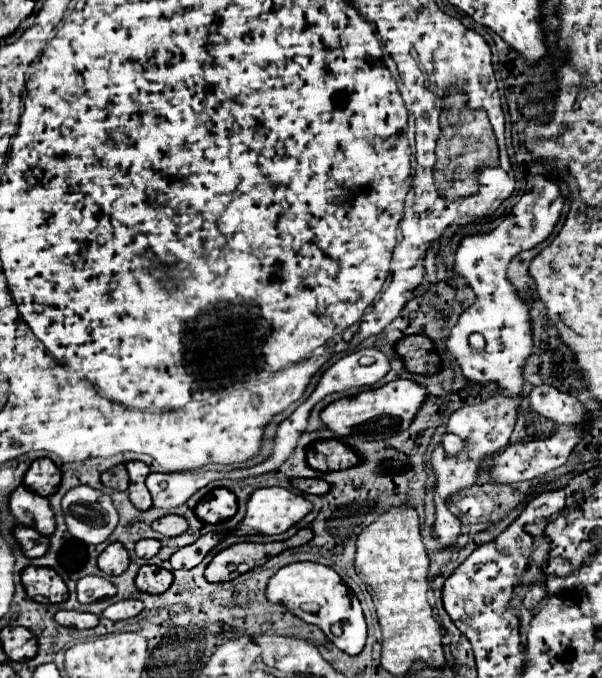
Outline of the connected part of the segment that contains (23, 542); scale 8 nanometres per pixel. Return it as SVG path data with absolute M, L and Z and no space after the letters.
M16 526L14 536L20 542L20 546L28 558L40 558L40 556L44 556L44 552L48 552L50 538L36 532L30 526Z

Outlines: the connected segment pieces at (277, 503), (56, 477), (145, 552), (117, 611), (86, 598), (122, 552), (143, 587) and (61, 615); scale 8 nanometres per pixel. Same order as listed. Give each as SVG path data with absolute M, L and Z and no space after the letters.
M260 488L248 500L242 534L282 534L312 512L312 502L286 488Z
M38 458L24 476L24 486L40 496L52 496L62 480L60 468L50 458Z
M146 538L146 540L140 540L140 542L136 544L136 554L138 554L140 558L152 558L152 556L156 556L156 554L158 554L158 550L160 550L160 548L162 548L160 540Z
M122 600L104 610L104 616L108 620L128 620L138 616L144 610L144 604L140 600Z
M84 576L78 580L78 600L82 604L86 602L98 602L102 598L116 596L116 586L108 578L100 576Z
M120 542L110 544L98 558L98 568L104 574L122 574L128 568L128 564L130 564L128 550Z
M142 566L136 576L136 586L140 592L148 594L162 594L172 584L172 572L160 566Z
M60 610L56 614L56 622L60 626L68 626L68 628L78 628L78 630L84 630L84 628L94 628L98 624L98 616L96 614L90 614L90 612L74 612L74 610Z

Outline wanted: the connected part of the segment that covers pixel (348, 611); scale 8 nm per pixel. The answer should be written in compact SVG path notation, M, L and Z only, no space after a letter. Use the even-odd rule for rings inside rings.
M316 562L288 564L270 578L268 588L266 588L266 598L274 604L284 604L292 614L296 614L304 622L310 622L310 624L322 628L322 632L342 652L346 652L350 656L356 656L362 652L362 648L366 644L366 620L364 620L360 602L354 594L350 594L350 590L342 584L342 578L330 566L316 564ZM336 622L340 622L344 626L342 636L334 636L330 630L330 626Z

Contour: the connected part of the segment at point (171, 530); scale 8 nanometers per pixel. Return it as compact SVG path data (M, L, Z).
M164 516L164 518L158 518L152 524L152 528L156 532L162 532L164 536L180 536L188 530L188 522L182 516Z

